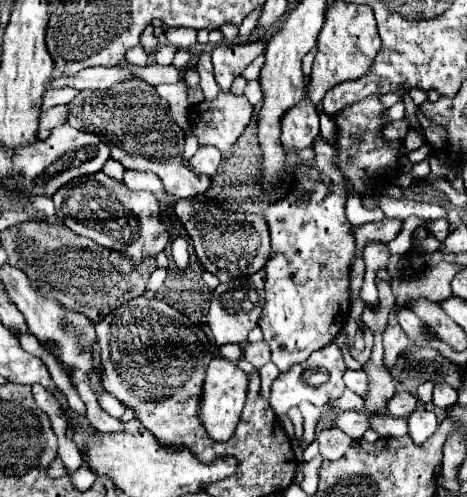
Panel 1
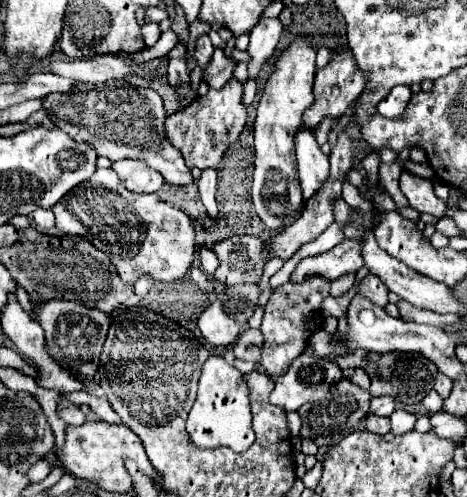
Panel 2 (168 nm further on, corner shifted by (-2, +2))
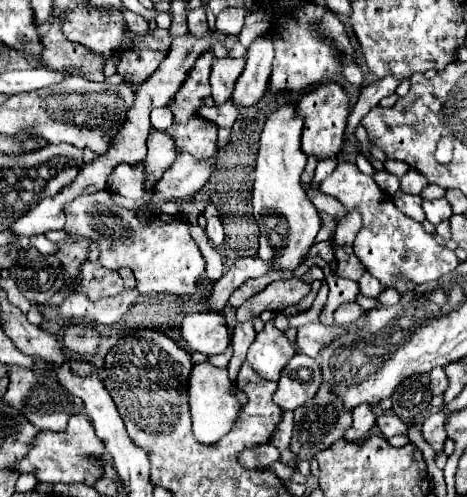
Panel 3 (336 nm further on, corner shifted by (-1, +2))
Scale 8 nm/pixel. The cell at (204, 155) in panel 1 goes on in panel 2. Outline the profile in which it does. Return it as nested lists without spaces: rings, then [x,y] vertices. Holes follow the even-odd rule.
[[[211,168],[203,170],[203,174],[199,178],[199,194],[201,194],[201,202],[213,222],[217,222],[217,214],[219,214],[217,200],[215,200],[215,186],[217,186],[217,172]]]

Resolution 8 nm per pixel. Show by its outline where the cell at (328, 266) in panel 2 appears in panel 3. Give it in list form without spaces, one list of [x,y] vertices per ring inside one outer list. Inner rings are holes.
[[[290,278],[290,280],[276,280],[272,284],[268,284],[262,292],[258,292],[256,296],[252,296],[250,300],[246,300],[238,310],[236,310],[236,318],[240,322],[252,320],[254,316],[260,316],[260,312],[268,310],[284,310],[290,304],[296,304],[298,300],[302,300],[304,296],[310,294],[312,282],[310,280],[302,280],[302,278]]]

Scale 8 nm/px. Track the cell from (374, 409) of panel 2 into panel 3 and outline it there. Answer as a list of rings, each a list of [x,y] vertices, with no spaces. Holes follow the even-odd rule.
[[[360,404],[358,408],[354,408],[352,416],[354,416],[354,422],[352,422],[352,426],[346,430],[344,438],[350,440],[350,442],[358,442],[358,440],[362,440],[362,438],[368,434],[368,430],[374,426],[374,422],[376,422],[376,412],[374,412],[374,408],[372,408],[370,404]]]

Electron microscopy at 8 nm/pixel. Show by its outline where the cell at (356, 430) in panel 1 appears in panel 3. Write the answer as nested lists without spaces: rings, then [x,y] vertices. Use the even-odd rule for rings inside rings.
[[[390,412],[378,416],[376,426],[380,428],[384,438],[390,438],[390,436],[396,436],[396,434],[406,434],[406,424],[398,416],[394,416]]]

